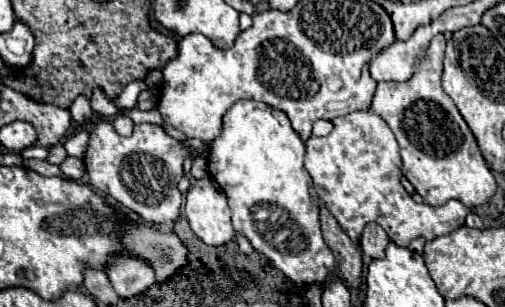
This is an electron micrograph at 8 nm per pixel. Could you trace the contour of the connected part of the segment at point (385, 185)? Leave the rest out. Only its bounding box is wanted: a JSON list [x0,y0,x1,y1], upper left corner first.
[304,112,474,246]

